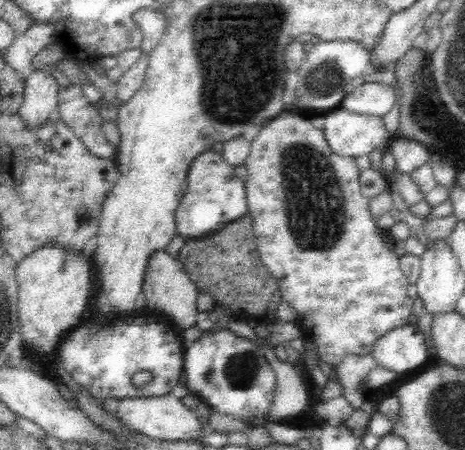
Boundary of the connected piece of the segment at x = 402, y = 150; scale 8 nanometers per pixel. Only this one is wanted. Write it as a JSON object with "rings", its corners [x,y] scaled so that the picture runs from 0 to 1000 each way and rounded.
{"rings":[[[852,302],[837,313],[832,333],[839,333],[849,351],[847,373],[865,384],[884,384],[901,369],[918,364],[927,344],[910,318]]]}

